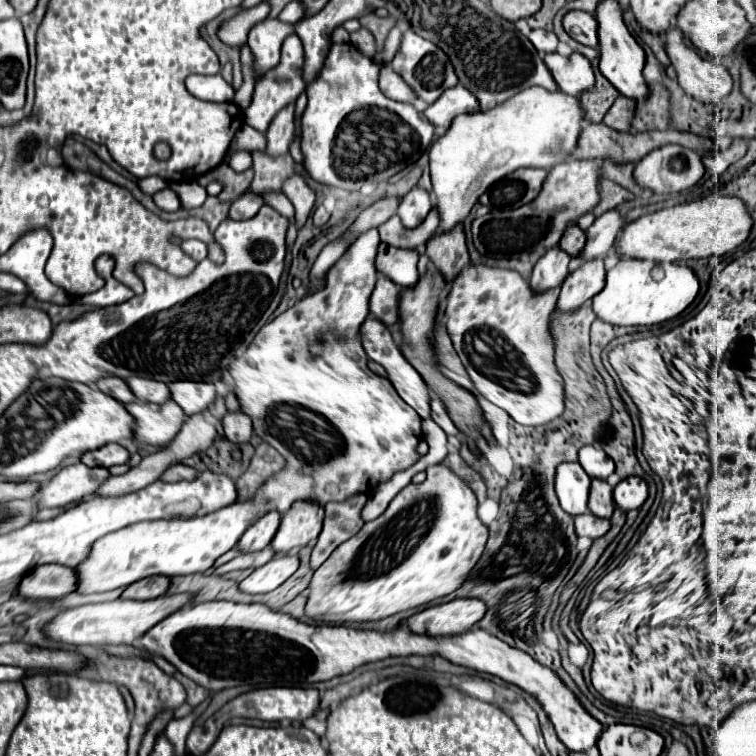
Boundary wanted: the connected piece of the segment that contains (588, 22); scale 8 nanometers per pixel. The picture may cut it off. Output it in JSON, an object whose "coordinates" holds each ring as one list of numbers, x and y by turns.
{"coordinates":[[569,11,563,17,563,29,567,31,569,37,573,37,575,41,589,45,589,47,597,47,597,21,593,15,585,13,585,11]]}

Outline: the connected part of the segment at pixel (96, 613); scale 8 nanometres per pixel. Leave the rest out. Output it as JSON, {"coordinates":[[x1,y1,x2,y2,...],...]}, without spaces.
{"coordinates":[[179,593,179,595,163,595,149,601,127,601,115,599,109,603,95,603,95,605,81,605,73,609,65,609,57,615,45,629,45,633,69,645,135,645,143,633,147,633,153,625,175,613,177,609,191,603,193,593]]}

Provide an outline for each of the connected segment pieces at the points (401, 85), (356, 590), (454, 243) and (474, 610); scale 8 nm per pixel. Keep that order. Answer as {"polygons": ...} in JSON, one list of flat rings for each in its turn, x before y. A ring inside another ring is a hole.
{"polygons":[[[389,65,381,67,379,73,379,89,393,101,413,101,415,93,405,85,405,81,389,69]],[[427,467,427,479,419,485,409,483,397,493,383,515,365,523,357,535,341,543,335,553,313,573,305,615,317,623,365,623,391,617,395,613,427,605,455,593,481,559,487,541,487,527,477,517,473,491,447,467]],[[463,225,451,229,449,233,435,233,427,245,427,257,433,267,451,283,465,265,469,265,469,253,465,245]],[[455,599,409,617,405,625,417,635,447,637,469,631,483,615,485,603,481,599]]]}

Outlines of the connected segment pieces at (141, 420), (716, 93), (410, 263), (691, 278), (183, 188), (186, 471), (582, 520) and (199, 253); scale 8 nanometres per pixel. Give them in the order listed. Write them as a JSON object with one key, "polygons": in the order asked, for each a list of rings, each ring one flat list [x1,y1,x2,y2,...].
{"polygons":[[[171,399,165,401,163,405,149,405,137,401,125,407,135,417,135,427,133,427,135,437,155,447,167,445,185,423,185,413]],[[683,41,667,43,665,49,675,67,679,87,695,101,717,105,731,93,733,79,723,65,699,57,699,53]],[[379,245,377,269,399,287,411,287,417,283,417,261,419,253,415,249,393,249]],[[621,259,607,271,605,287,593,297,597,319,613,325,655,325,677,317,697,297,699,281,687,265]],[[191,181,191,183,171,183,171,189,177,193,177,197,181,201,181,207,185,207,185,209,201,207,205,197,207,197,205,187,201,187,197,181]],[[173,465,169,467,163,475,161,475,161,481,167,481,167,483,177,483,177,481,193,481,193,477,197,477,197,469,193,467,187,467,187,465]],[[583,513,581,517,573,517,577,535,587,535,591,539,597,539,609,531,609,519,593,517,591,513]],[[187,239,187,241,183,241,183,243,181,243,181,249,183,249,193,261,197,261,197,263,207,257,207,245,201,243,201,241,197,241,197,239]]]}

